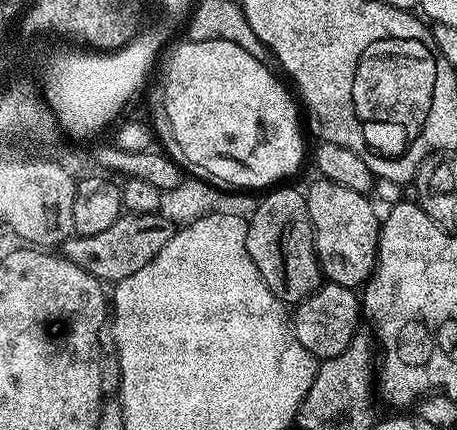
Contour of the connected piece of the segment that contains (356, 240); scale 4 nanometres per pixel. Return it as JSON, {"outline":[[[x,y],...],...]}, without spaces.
{"outline":[[[325,178],[307,187],[306,197],[321,275],[334,284],[363,287],[376,266],[381,215],[376,215],[365,195],[350,192],[350,188],[342,188],[342,184],[334,184]]]}

